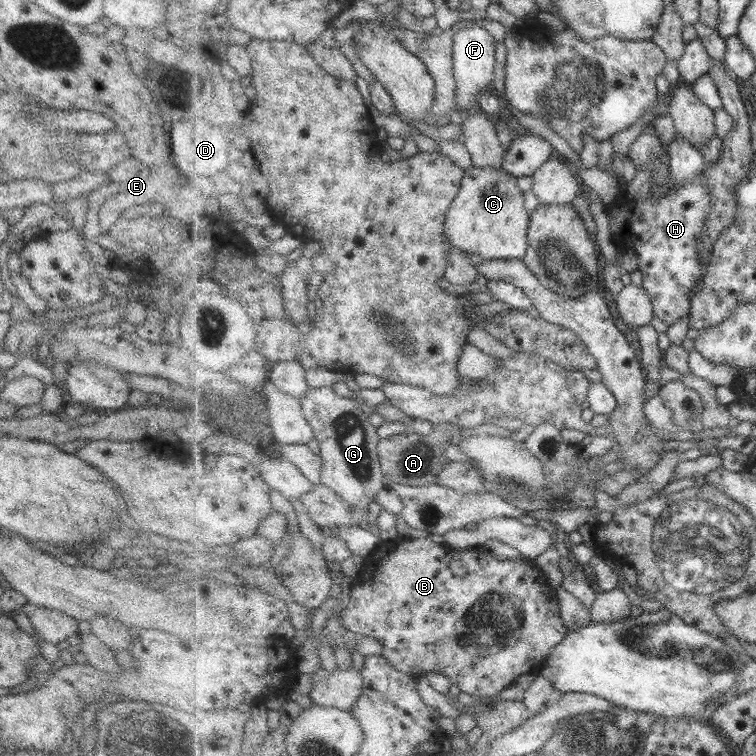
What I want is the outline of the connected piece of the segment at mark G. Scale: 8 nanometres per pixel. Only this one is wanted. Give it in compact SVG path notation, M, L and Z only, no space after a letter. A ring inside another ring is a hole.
M331 386L310 387L301 400L301 409L320 447L322 484L335 491L349 507L351 517L361 522L369 514L369 506L375 502L375 496L387 488L383 483L384 473L378 454L382 440L378 428L369 422L369 414L359 407L355 399L336 394Z

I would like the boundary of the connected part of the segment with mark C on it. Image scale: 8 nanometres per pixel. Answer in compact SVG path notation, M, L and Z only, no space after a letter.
M490 166L465 170L462 180L462 190L455 197L446 222L446 237L451 246L470 254L478 254L484 260L523 259L526 256L528 230L531 222L531 212L525 208L525 194L517 186L517 177L511 173Z

